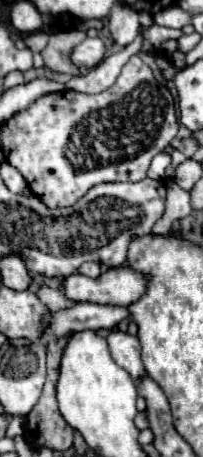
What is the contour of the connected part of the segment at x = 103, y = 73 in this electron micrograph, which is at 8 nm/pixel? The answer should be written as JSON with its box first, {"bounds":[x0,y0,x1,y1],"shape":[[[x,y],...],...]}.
{"bounds":[66,35,144,93],"shape":[[[138,35],[130,45],[126,45],[122,51],[106,57],[98,67],[90,69],[86,75],[80,75],[80,77],[72,77],[68,83],[66,83],[66,89],[70,91],[80,91],[80,93],[102,93],[106,91],[108,87],[114,85],[116,77],[120,75],[120,69],[124,67],[124,63],[136,55],[144,45],[144,37]]]}

